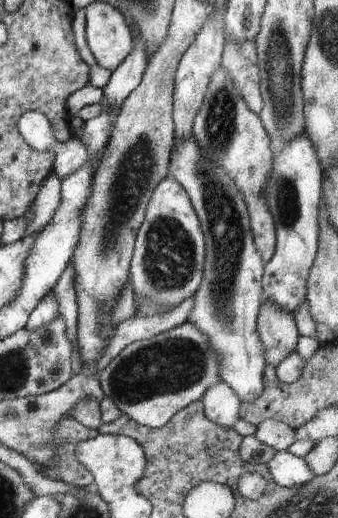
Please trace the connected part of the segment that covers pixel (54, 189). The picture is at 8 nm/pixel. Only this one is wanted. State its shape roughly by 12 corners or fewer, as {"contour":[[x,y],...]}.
{"contour":[[47,176],[32,203],[25,235],[51,223],[61,203],[62,181]]}

